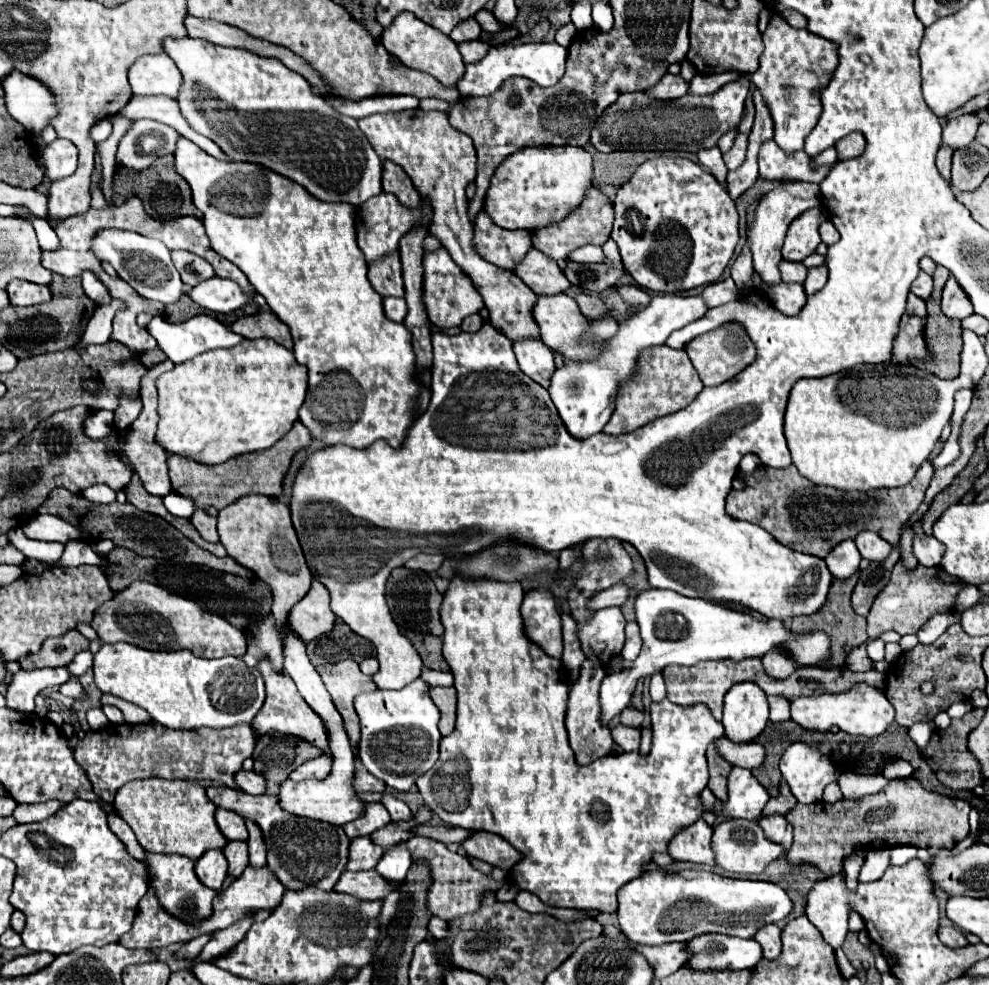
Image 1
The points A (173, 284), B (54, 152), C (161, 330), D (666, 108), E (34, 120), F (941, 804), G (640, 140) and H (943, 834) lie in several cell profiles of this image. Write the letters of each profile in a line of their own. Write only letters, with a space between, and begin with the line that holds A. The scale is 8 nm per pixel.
A
B
C
D G
E
F H

